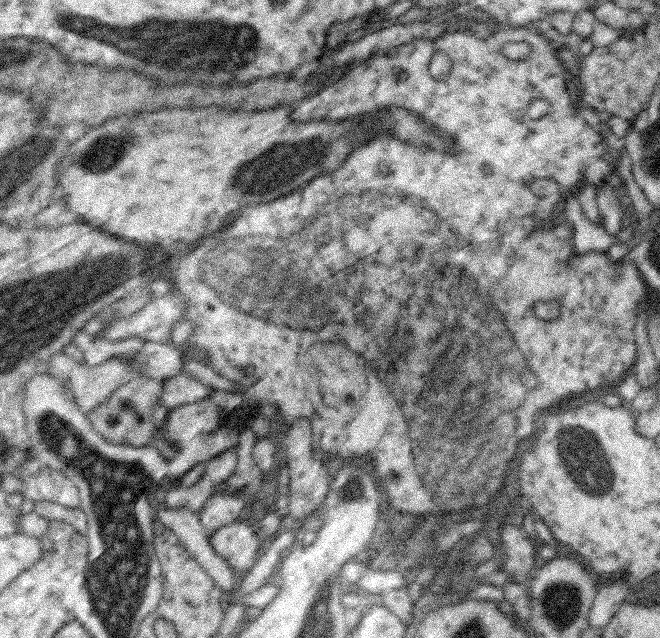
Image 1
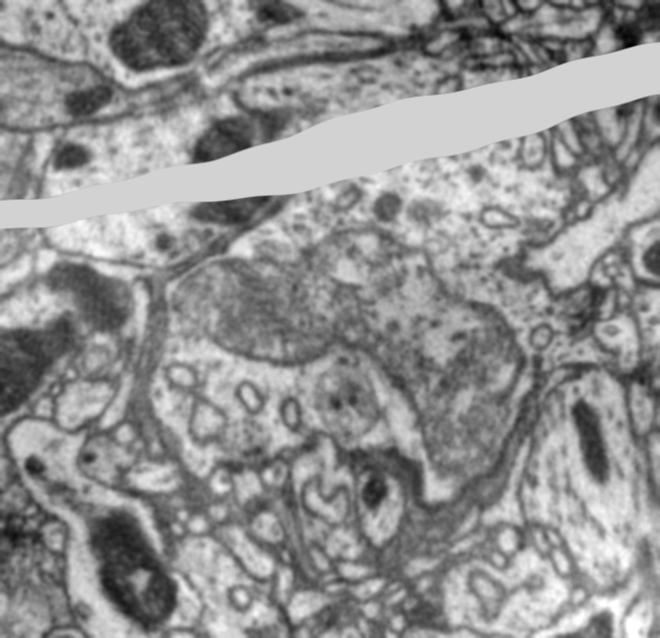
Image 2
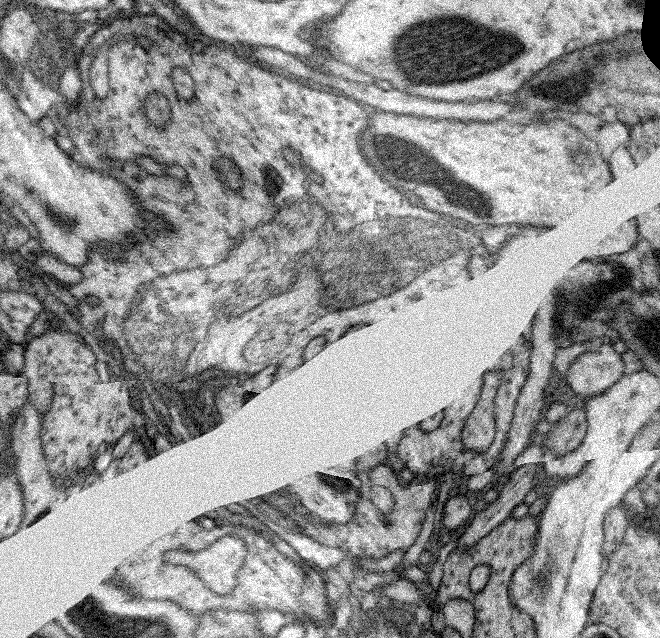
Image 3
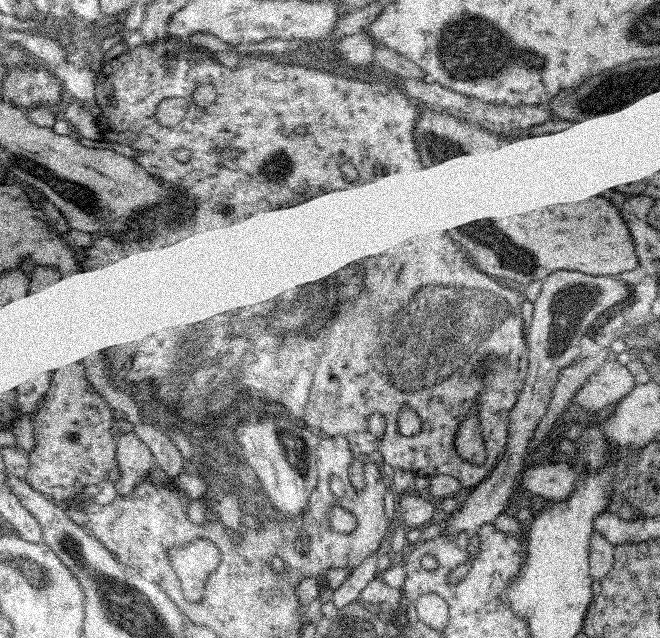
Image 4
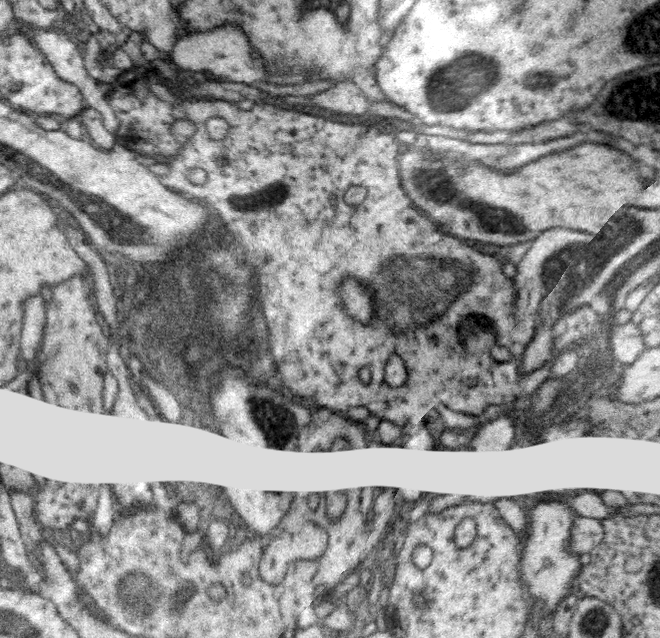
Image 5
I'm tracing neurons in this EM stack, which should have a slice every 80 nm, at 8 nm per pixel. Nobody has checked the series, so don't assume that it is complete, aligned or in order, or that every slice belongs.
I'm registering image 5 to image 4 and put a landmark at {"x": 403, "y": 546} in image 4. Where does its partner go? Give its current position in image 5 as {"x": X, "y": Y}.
{"x": 396, "y": 534}

